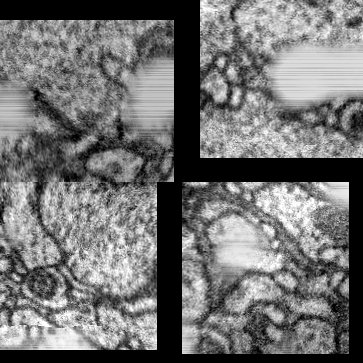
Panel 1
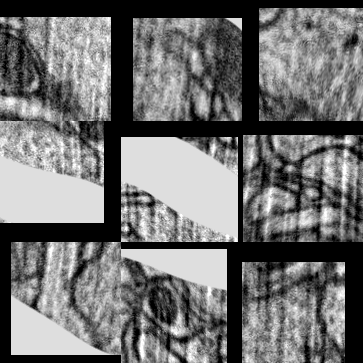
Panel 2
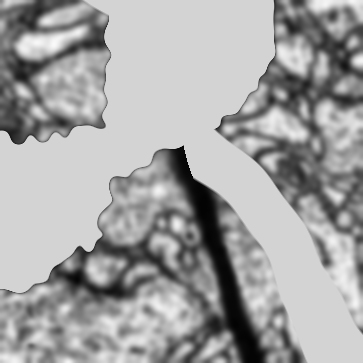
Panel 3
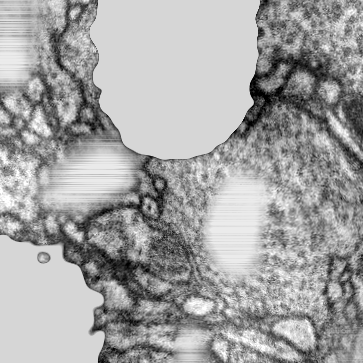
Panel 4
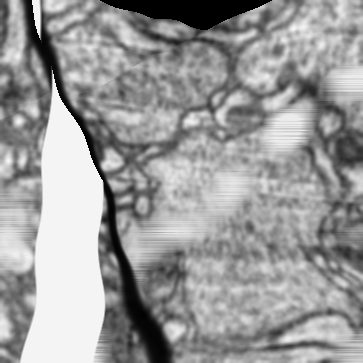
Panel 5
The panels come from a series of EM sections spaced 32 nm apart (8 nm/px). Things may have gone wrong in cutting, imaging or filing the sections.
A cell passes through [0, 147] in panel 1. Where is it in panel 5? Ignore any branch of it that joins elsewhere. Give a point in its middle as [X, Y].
[172, 332]

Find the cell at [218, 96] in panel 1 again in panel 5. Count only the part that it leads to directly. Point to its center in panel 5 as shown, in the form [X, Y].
[203, 118]

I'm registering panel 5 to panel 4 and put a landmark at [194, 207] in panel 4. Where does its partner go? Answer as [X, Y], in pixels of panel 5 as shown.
[188, 198]

